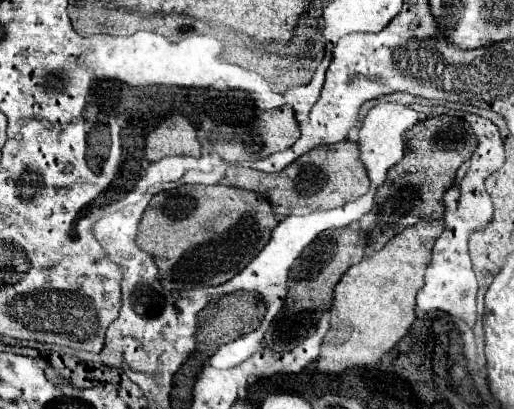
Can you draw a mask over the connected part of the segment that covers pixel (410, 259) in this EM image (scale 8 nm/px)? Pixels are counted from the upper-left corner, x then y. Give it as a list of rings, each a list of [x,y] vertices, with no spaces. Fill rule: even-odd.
[[[422,219],[414,227],[406,227],[394,239],[388,241],[378,253],[364,257],[360,263],[352,265],[340,283],[334,289],[334,301],[330,309],[330,331],[324,337],[318,355],[318,371],[322,373],[342,373],[344,369],[352,369],[356,365],[374,365],[384,353],[388,353],[410,329],[414,323],[414,307],[416,293],[424,287],[424,273],[432,259],[434,241],[442,235],[444,221],[442,219]]]

